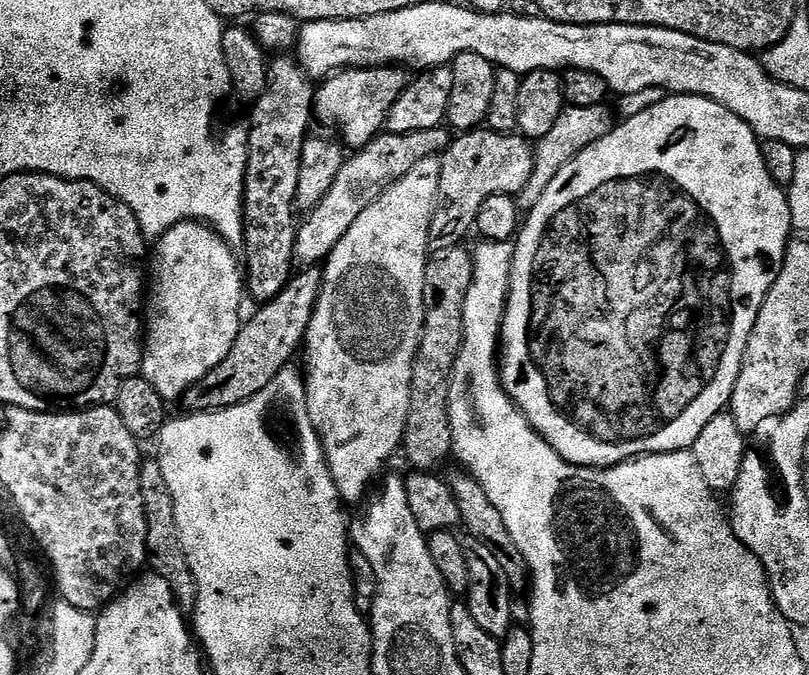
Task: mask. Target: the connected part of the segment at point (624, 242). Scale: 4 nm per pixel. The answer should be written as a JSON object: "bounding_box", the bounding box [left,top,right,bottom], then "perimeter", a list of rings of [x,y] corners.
{"bounding_box":[498,94,793,468],"perimeter":[[[679,94],[665,95],[657,104],[651,104],[642,114],[634,114],[627,117],[623,122],[617,123],[612,132],[606,134],[600,141],[586,146],[572,161],[567,162],[554,176],[546,190],[534,207],[526,212],[520,225],[518,235],[514,240],[512,249],[512,273],[508,279],[508,304],[504,308],[504,322],[500,325],[498,337],[498,371],[500,382],[504,385],[504,391],[509,398],[516,403],[517,408],[524,413],[524,417],[532,423],[532,428],[545,442],[560,453],[560,457],[567,464],[577,466],[591,466],[594,468],[610,468],[614,464],[622,464],[626,460],[635,460],[638,456],[657,456],[663,452],[682,452],[691,449],[692,444],[702,434],[706,422],[714,418],[719,412],[725,411],[731,405],[732,391],[738,382],[740,367],[744,361],[744,351],[748,345],[750,334],[754,330],[754,322],[758,318],[758,310],[770,290],[774,286],[776,276],[780,273],[780,267],[784,261],[784,255],[788,249],[790,233],[793,231],[792,215],[788,205],[788,193],[781,185],[776,184],[770,178],[766,170],[766,164],[760,153],[761,141],[742,118],[738,118],[726,106],[714,102],[709,96],[682,96]]]}

